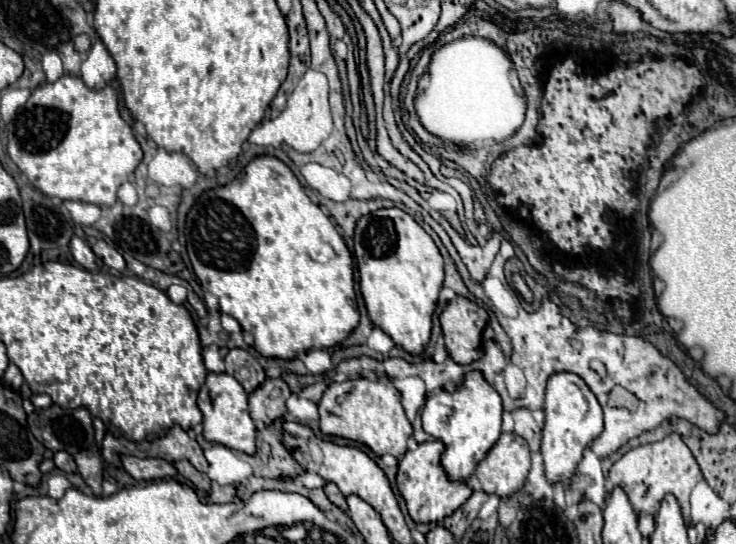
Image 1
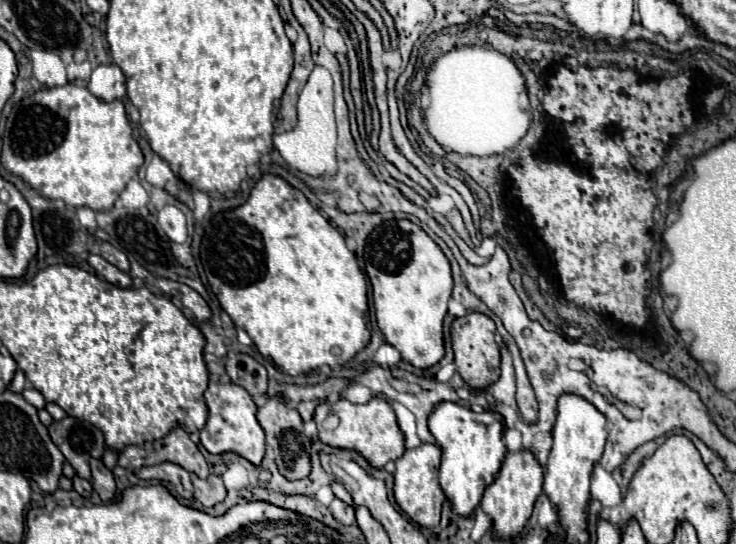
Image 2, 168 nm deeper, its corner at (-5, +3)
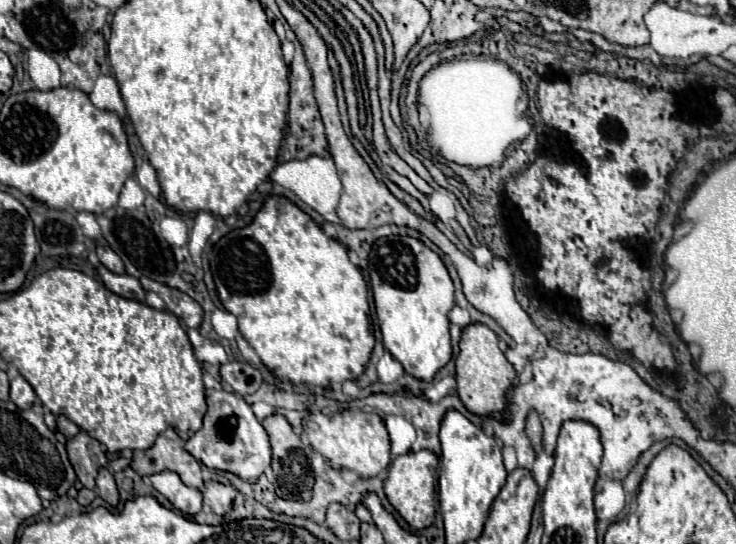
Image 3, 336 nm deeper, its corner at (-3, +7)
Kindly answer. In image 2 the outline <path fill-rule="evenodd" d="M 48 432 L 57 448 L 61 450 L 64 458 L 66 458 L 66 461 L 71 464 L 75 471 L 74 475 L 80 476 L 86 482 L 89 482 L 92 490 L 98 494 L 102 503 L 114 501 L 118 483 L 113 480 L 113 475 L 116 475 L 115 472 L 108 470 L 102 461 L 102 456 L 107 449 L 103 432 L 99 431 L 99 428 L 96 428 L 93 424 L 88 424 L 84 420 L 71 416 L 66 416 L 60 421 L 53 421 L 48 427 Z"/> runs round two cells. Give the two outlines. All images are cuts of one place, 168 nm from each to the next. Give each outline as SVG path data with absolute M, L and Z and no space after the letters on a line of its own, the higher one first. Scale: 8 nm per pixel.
M71 416L53 421L48 432L66 461L71 464L74 475L91 483L90 461L102 459L107 449L103 432L93 424Z
M91 459L90 471L92 477L91 488L98 494L102 503L114 501L118 486L118 483L113 480L113 475L116 475L115 472L108 470L102 459Z

